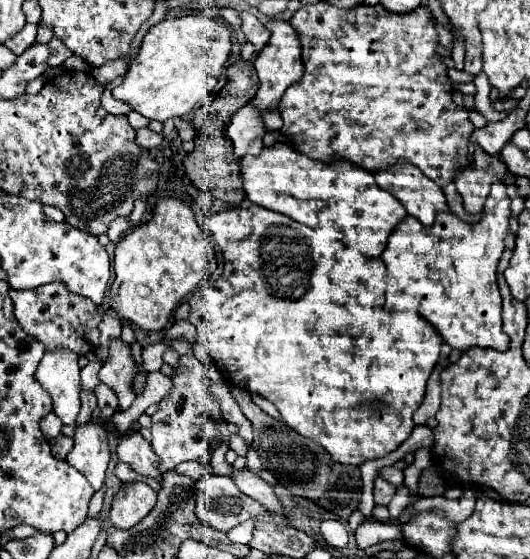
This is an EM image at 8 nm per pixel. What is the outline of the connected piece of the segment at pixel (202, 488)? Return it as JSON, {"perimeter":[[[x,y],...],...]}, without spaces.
{"perimeter":[[[205,474],[197,480],[197,508],[195,514],[201,524],[221,532],[263,514],[265,508],[257,500],[243,494],[233,478]]]}

